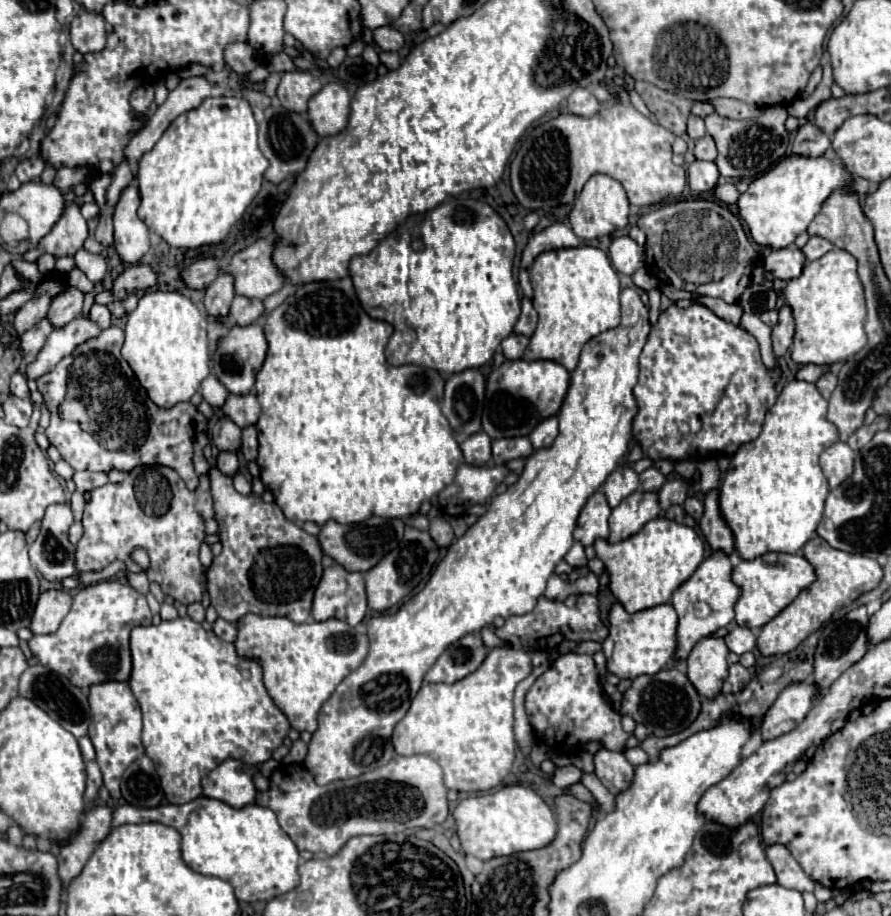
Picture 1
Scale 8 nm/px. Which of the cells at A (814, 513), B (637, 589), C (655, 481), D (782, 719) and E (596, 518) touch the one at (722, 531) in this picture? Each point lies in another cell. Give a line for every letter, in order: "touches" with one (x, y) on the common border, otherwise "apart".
A: touches (726, 520)
B: touches (701, 535)
C: apart
D: apart
E: apart

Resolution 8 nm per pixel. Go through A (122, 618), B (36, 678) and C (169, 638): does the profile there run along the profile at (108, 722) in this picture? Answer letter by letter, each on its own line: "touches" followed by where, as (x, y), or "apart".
A: touches (106, 681)
B: touches (89, 712)
C: touches (141, 716)

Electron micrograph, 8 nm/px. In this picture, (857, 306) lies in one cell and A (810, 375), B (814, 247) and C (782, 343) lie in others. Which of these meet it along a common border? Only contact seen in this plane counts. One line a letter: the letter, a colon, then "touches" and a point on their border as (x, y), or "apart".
A: touches (817, 364)
B: touches (820, 256)
C: touches (793, 322)

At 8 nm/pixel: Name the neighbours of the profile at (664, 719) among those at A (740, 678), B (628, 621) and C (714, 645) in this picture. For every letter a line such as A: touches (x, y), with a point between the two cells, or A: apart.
A: apart
B: touches (649, 674)
C: touches (692, 683)

